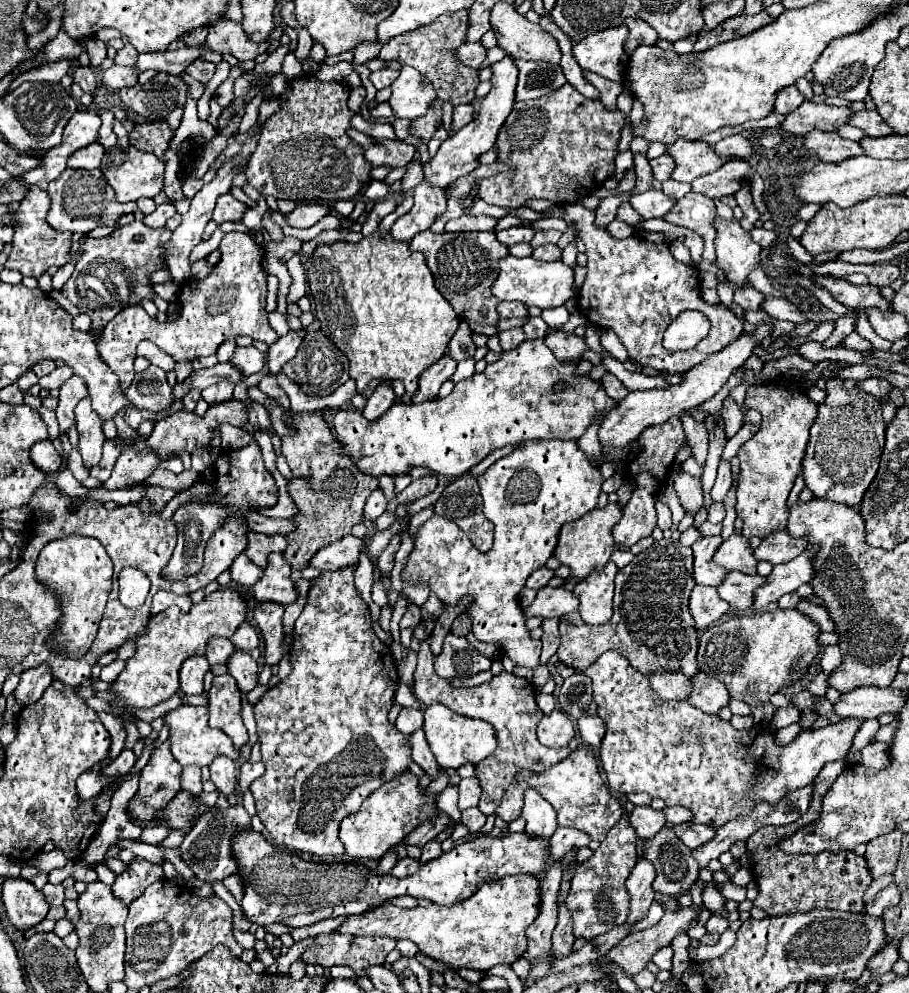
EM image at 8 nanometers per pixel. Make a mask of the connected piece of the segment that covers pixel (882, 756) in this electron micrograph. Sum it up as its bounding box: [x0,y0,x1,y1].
[844,742,888,768]

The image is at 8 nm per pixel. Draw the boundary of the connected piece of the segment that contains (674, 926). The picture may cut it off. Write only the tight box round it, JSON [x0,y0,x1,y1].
[608,904,711,976]

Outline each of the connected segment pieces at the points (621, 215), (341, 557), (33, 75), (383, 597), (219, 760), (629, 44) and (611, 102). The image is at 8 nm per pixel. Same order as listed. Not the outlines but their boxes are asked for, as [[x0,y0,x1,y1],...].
[[616,202,642,224],[310,534,364,570],[6,60,72,93],[371,578,388,608],[208,754,236,796],[624,18,658,54],[584,72,622,108]]

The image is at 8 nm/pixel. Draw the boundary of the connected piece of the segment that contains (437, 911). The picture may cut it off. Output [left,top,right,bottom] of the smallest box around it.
[338,874,540,970]

